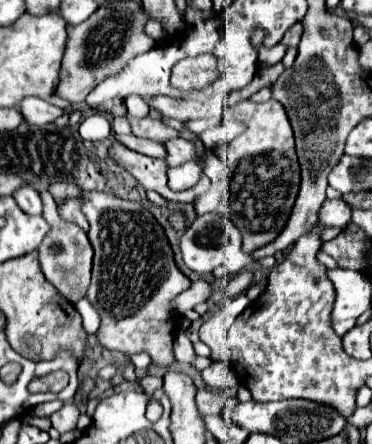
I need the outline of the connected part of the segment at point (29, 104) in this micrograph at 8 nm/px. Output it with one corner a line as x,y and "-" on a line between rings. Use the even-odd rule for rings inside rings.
28,97
28,99
22,99
20,113
22,113
22,117
24,117
26,123
46,125
46,123
52,123
54,119
58,119
64,111
60,107
56,107
56,105
50,105
44,99

